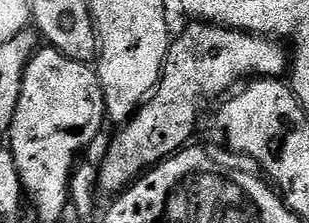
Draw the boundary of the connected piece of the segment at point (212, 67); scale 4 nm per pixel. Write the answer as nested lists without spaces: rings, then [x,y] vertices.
[[[199,20],[188,25],[192,26],[186,27],[177,38],[175,35],[171,39],[164,71],[152,97],[137,110],[132,119],[117,129],[120,131],[117,132],[104,163],[99,163],[101,191],[123,192],[141,174],[151,170],[165,158],[171,158],[177,150],[185,149],[196,130],[200,109],[207,102],[215,103],[223,99],[245,80],[280,80],[289,73],[290,54],[289,51],[288,54],[284,51],[283,41]]]

